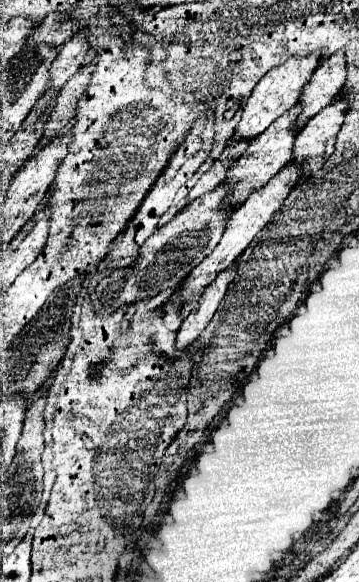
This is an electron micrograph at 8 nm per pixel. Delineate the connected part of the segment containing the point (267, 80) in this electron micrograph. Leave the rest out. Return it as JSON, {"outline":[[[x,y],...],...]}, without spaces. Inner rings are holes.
{"outline":[[[312,53],[306,57],[290,57],[282,65],[270,69],[254,87],[250,99],[244,103],[242,119],[240,119],[240,125],[236,127],[234,137],[238,137],[238,139],[256,137],[264,129],[268,129],[280,115],[284,115],[290,107],[294,107],[298,103],[298,95],[302,93],[302,87],[306,87],[306,83],[310,83],[310,75],[314,75],[320,61],[322,61],[320,53]]]}

